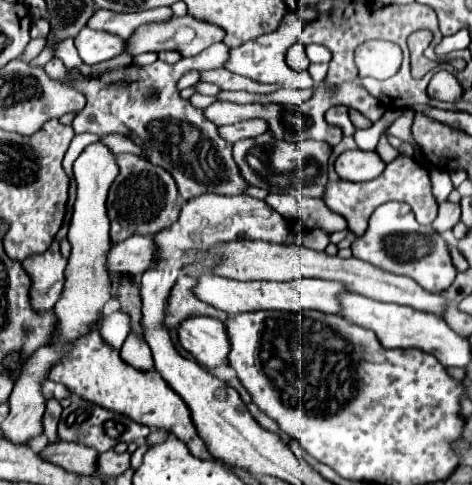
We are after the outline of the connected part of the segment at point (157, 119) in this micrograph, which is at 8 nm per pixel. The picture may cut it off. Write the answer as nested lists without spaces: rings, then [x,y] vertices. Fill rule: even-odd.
[[[217,42],[200,52],[200,56],[182,58],[176,64],[156,60],[150,66],[126,66],[88,76],[88,80],[76,86],[86,96],[86,108],[72,122],[74,132],[92,132],[98,136],[118,132],[128,136],[134,144],[140,142],[146,158],[172,174],[184,202],[202,194],[242,194],[248,184],[232,158],[232,144],[218,134],[218,128],[202,110],[182,100],[176,88],[178,78],[190,70],[223,68],[229,51],[223,42]]]

